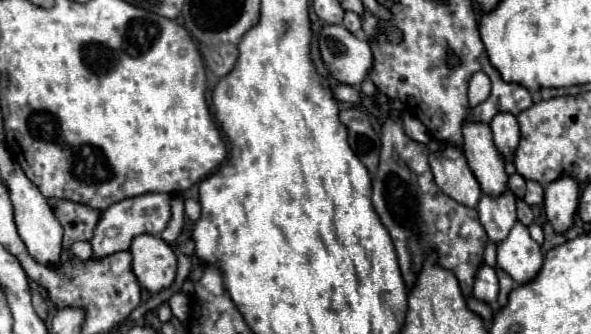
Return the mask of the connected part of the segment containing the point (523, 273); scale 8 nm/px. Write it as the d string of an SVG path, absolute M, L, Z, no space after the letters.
M516 222L508 238L498 244L498 266L512 276L516 284L526 284L542 268L542 250L530 238L528 228Z

